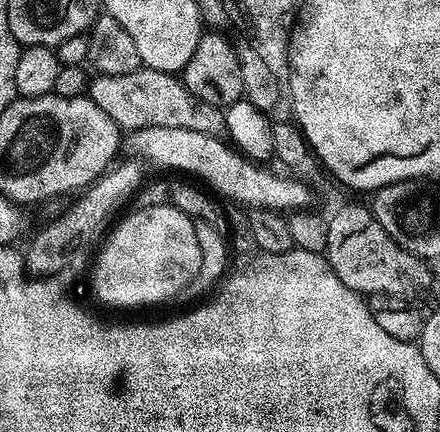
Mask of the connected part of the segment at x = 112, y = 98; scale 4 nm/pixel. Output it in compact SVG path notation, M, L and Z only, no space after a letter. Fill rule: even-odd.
M142 67L131 71L131 75L99 75L90 82L89 98L125 131L178 127L212 137L227 135L224 110L191 95L184 82L172 73Z

